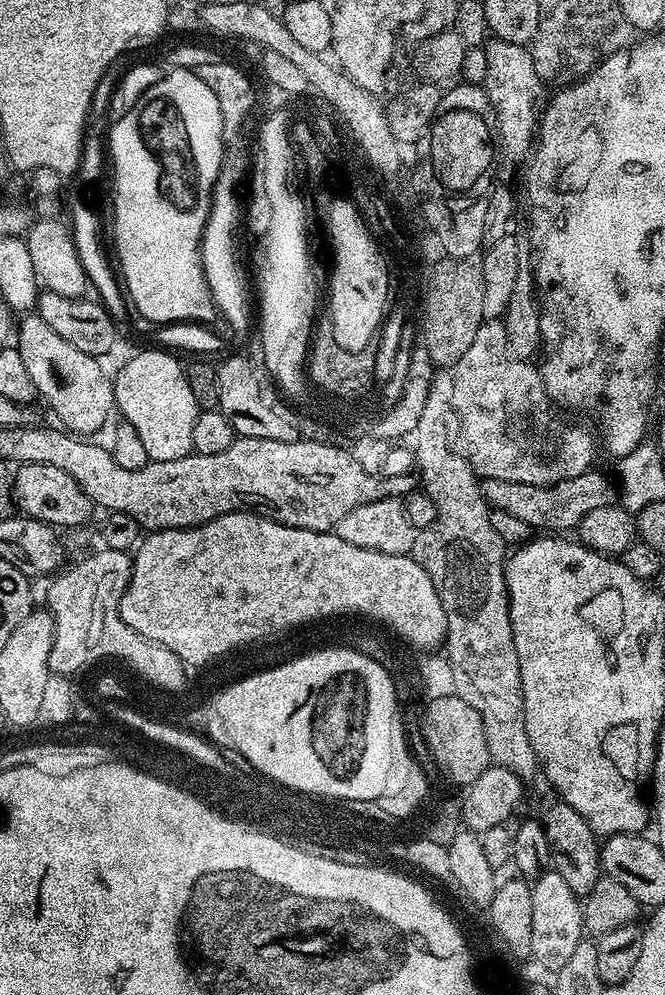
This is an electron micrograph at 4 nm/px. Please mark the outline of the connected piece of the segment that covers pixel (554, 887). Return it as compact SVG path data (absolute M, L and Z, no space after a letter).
M554 870L543 872L531 881L532 901L534 902L534 934L532 935L533 961L537 960L549 973L556 973L574 954L581 940L585 939L584 910L579 897L570 890L562 874Z

